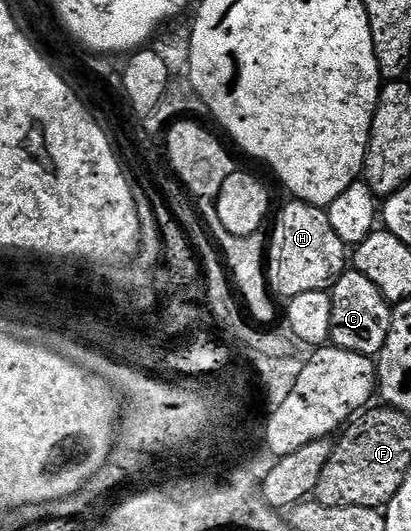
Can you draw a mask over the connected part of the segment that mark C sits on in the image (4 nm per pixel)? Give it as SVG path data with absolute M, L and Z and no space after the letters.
M350 268L341 274L331 290L331 327L329 341L341 349L376 358L387 343L391 331L393 309L391 302L358 269Z

